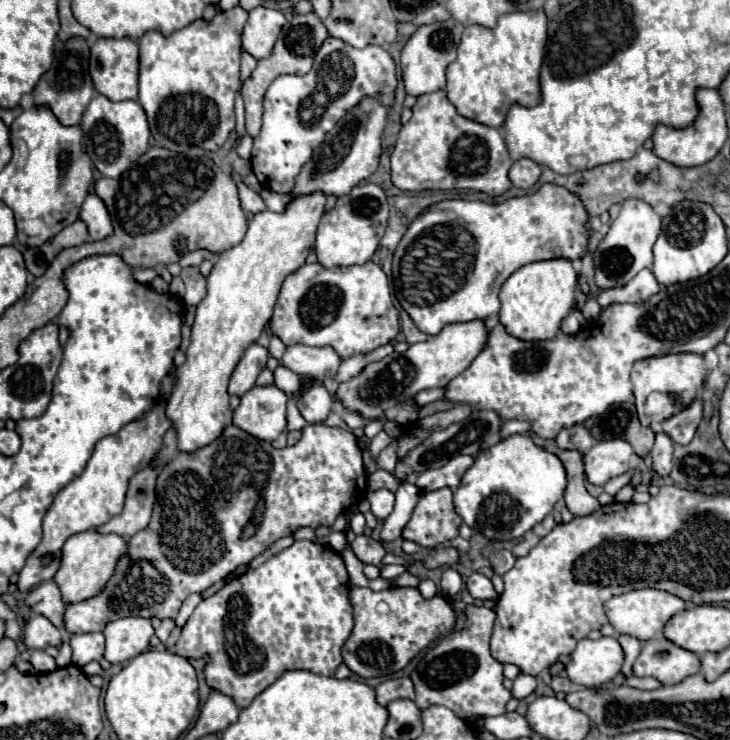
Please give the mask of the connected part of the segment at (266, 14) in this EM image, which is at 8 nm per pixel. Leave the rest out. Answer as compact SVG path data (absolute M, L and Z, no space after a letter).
M264 6L250 10L250 16L242 30L242 46L256 60L266 58L272 52L274 42L284 24L286 24L286 18L280 10L270 10Z

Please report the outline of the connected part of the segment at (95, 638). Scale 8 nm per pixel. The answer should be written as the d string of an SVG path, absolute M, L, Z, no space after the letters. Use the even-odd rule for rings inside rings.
M102 632L72 634L68 644L72 646L72 664L80 668L92 660L100 660L104 654L104 634Z

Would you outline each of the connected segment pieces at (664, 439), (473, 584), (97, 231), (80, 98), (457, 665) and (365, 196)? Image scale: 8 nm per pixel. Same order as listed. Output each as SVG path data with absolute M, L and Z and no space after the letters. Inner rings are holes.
M658 432L656 434L656 442L654 442L654 448L650 452L652 456L652 470L660 476L668 476L670 470L672 470L672 440L664 434L664 432Z
M478 572L470 574L470 578L466 580L466 588L468 588L470 596L478 598L478 600L496 600L498 598L490 578L486 578L486 576L478 574Z
M96 194L86 196L82 210L80 210L80 218L86 222L88 234L92 240L102 240L112 234L110 214L108 214L104 202Z
M70 38L70 42L56 42L52 68L40 78L40 82L32 92L34 102L48 104L64 126L78 124L86 106L96 94L90 72L88 72L88 56L90 56L90 44L84 38Z
M468 604L466 618L468 626L464 630L450 632L438 640L436 646L428 648L424 652L424 660L420 658L416 670L410 674L416 692L414 702L422 710L432 704L446 706L454 710L458 718L500 716L506 712L506 702L512 698L512 692L502 686L502 664L490 654L490 636L496 614L490 608Z
M376 184L356 186L348 196L338 198L336 206L322 216L314 246L318 262L326 268L368 262L384 236L386 222L388 222L388 202L384 190Z

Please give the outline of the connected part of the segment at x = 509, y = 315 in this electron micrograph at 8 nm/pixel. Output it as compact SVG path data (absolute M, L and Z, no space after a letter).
M568 258L538 260L518 268L500 288L500 322L520 340L546 340L560 332L560 322L574 304L578 272Z

